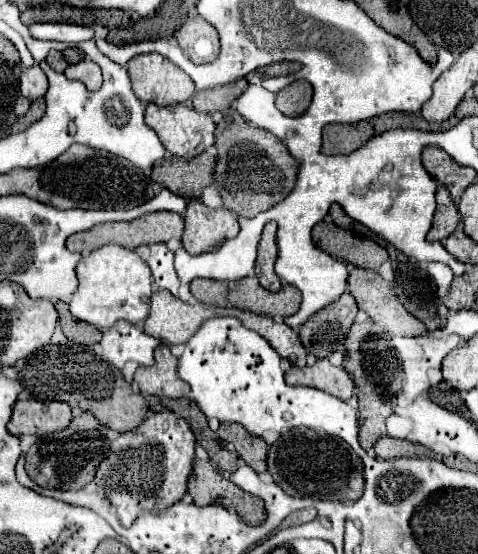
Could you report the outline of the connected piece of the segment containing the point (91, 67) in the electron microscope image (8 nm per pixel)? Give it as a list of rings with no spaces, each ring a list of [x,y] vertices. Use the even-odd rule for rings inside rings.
[[[82,60],[78,64],[70,64],[64,74],[70,80],[80,80],[90,92],[96,92],[102,86],[100,66],[96,66],[92,60]]]

